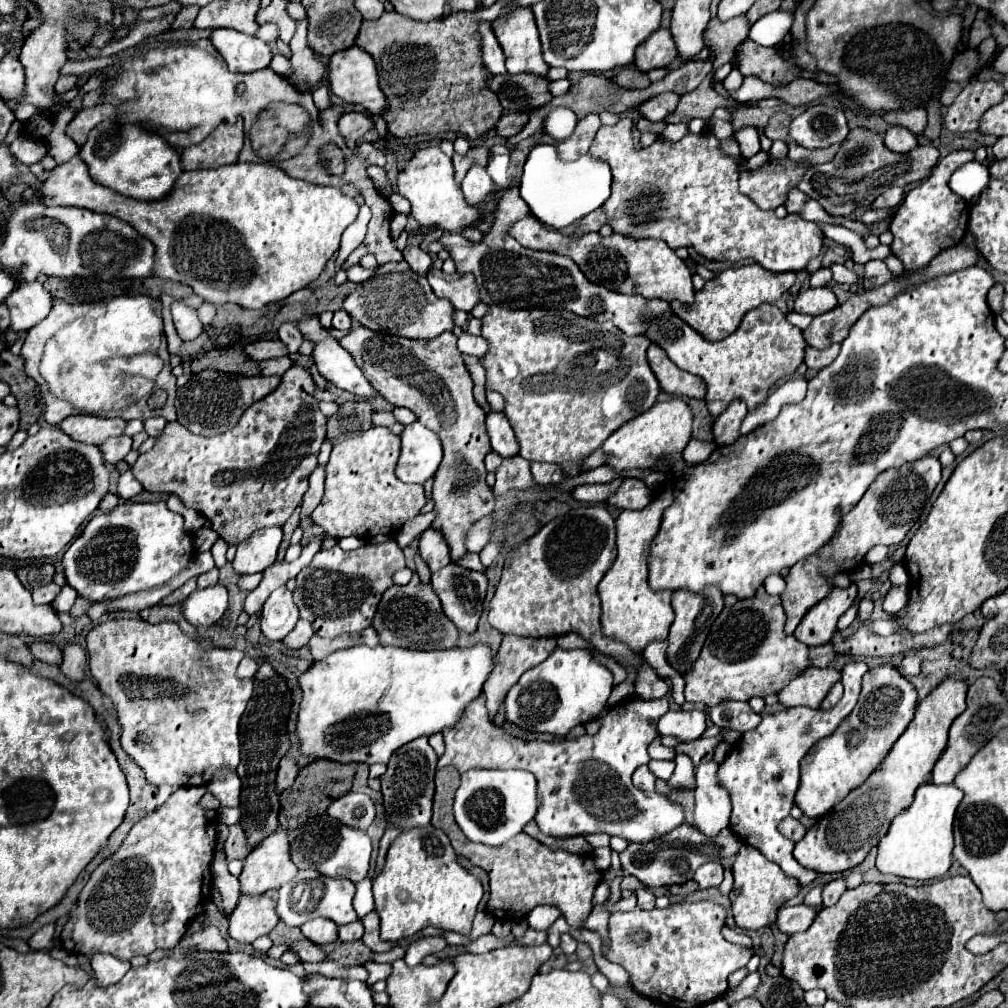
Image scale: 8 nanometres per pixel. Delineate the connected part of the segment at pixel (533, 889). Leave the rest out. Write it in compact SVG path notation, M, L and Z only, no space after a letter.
M455 767L439 769L435 775L435 803L433 803L433 825L443 829L453 843L457 855L467 857L473 865L485 869L489 873L491 883L491 899L489 913L505 923L515 923L525 917L525 913L533 911L537 905L553 905L559 907L569 919L569 925L581 927L581 921L591 913L591 897L595 887L601 881L601 871L595 867L595 859L589 853L589 871L587 871L587 855L569 853L569 851L553 851L527 833L515 835L509 843L501 847L487 847L479 843L469 843L453 817L453 799L455 791L461 783L461 775Z

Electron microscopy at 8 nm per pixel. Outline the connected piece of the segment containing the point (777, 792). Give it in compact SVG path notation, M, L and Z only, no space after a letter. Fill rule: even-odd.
M861 661L847 663L841 669L845 693L841 701L829 709L809 709L809 707L791 707L779 713L763 715L761 723L743 733L741 741L733 747L729 757L719 765L719 779L731 791L733 813L731 813L731 827L733 831L749 845L757 847L769 861L775 861L789 877L795 877L801 887L811 885L815 879L815 871L805 869L793 857L793 841L783 837L777 831L777 825L789 815L793 807L793 797L799 787L799 761L805 753L823 737L829 737L837 725L853 711L859 691L861 691L861 677L867 673L867 665ZM849 677L849 679L847 679Z

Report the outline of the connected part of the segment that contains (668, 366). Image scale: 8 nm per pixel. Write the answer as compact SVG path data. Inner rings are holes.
M651 343L651 347L647 349L647 357L649 357L649 365L665 393L679 395L679 397L705 399L705 393L707 393L705 381L697 375L691 375L691 373L679 369L675 363L671 363L667 353L657 343Z

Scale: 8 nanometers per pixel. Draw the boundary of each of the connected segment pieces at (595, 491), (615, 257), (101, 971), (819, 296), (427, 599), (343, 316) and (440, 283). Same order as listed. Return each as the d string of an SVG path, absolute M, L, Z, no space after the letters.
M615 479L615 481L605 483L605 485L579 485L571 491L571 497L577 501L599 503L599 501L605 501L605 497L611 495L619 483L623 483L623 479Z
M527 215L521 221L515 221L509 229L509 235L527 249L551 251L551 253L571 257L589 281L593 281L595 285L603 285L611 291L619 291L627 295L639 293L645 299L665 299L665 301L677 299L681 303L695 301L695 289L693 289L691 273L687 265L675 255L673 249L669 249L659 239L631 239L619 233L611 233L609 237L603 237L601 233L595 233L595 231L587 231L581 235L577 233L563 235L543 225L533 215Z
M95 953L91 957L91 965L93 965L95 977L99 981L99 987L109 987L109 985L117 983L131 969L129 961L121 961L117 957L113 957L111 953Z
M819 287L819 289L807 289L801 291L795 299L795 311L805 313L805 315L823 315L831 311L837 305L835 293L829 287Z
M415 571L405 587L393 585L383 593L373 627L379 633L381 645L395 645L395 647L419 649L419 651L451 649L457 647L457 639L459 639L459 629L443 613L439 597L431 589L431 585L423 585L419 581L419 575Z
M335 311L335 317L333 317L333 329L343 329L343 331L347 331L347 329L351 329L351 317L349 317L349 313L347 311Z
M427 273L427 279L429 279L429 285L431 285L431 289L435 291L435 295L451 301L451 305L453 305L455 309L471 311L471 309L479 303L477 285L475 285L475 279L473 279L471 275L459 277L457 281L445 281L445 279L439 277L439 275Z

